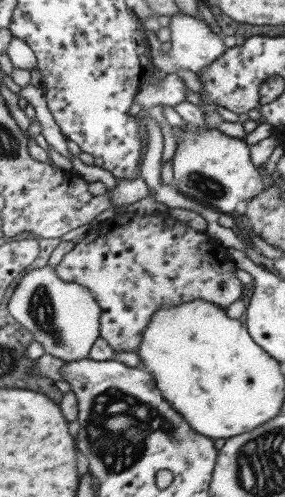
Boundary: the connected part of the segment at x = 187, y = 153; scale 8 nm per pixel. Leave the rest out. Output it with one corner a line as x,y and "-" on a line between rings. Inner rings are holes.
216,127
172,129
176,148
171,157
172,177
169,181
182,195
192,201
214,207
218,213
228,214
238,201
249,200
266,186
265,180
249,160
249,144
240,138
222,134

